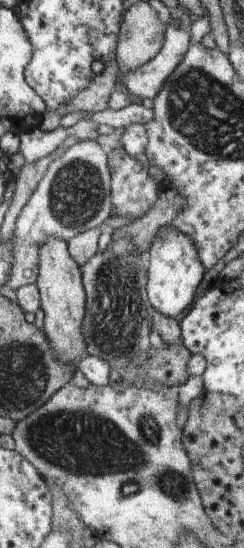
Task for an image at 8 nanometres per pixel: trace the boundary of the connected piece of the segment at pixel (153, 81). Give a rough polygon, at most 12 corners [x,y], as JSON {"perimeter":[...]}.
{"perimeter":[[168,26],[162,50],[124,76],[154,100],[190,48],[190,31]]}

